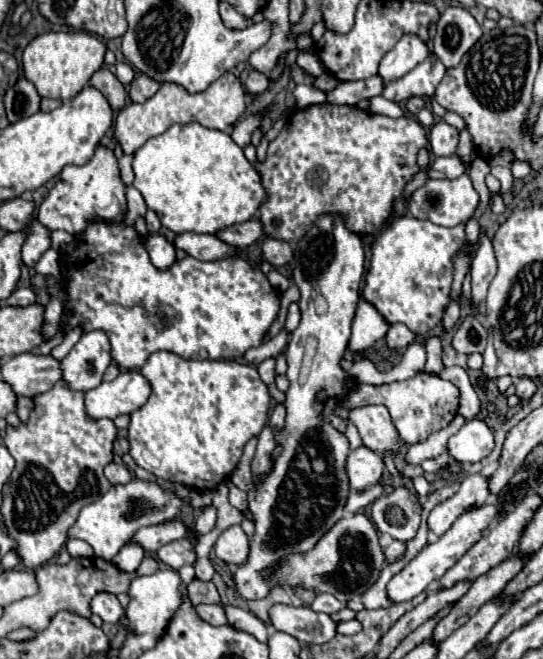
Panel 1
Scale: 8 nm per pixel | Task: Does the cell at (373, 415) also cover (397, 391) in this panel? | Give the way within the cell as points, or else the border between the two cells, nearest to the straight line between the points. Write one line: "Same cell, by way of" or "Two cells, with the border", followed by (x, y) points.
Two cells, with the border (350, 411), (369, 405), (384, 405), (388, 409), (392, 422), (405, 444)

